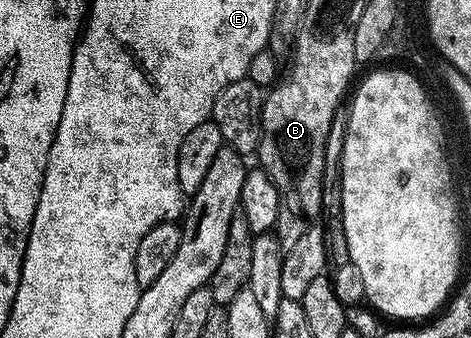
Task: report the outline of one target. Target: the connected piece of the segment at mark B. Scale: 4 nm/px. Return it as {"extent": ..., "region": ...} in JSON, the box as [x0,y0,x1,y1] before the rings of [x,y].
{"extent":[255,32,358,251],"region":[[[309,32],[303,34],[303,40],[299,41],[301,54],[291,55],[293,68],[289,72],[289,80],[282,81],[264,95],[261,103],[261,142],[255,155],[256,161],[261,161],[258,162],[260,169],[273,177],[279,192],[275,233],[282,251],[295,248],[299,236],[303,236],[303,232],[320,219],[327,132],[331,132],[331,120],[350,93],[354,81],[353,69],[358,65],[355,60],[355,36]]]}

